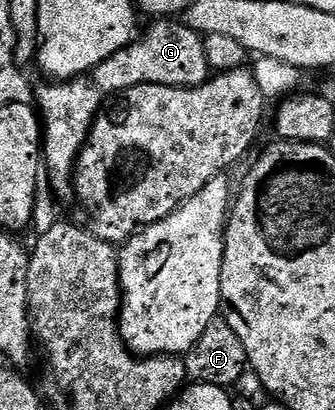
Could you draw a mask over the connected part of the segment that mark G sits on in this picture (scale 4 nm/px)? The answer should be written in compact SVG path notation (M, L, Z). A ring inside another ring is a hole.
M157 19L152 24L153 26L146 31L145 38L143 38L143 33L143 36L134 40L132 45L128 45L126 49L120 49L115 55L111 55L111 59L99 63L89 73L74 77L72 81L50 84L53 86L50 89L43 90L42 93L40 90L39 117L43 122L43 169L47 177L49 173L49 181L53 184L53 189L59 196L70 198L74 196L77 157L89 140L89 132L93 129L93 122L96 121L97 114L102 112L103 106L110 100L108 97L112 93L122 92L121 94L124 94L126 91L142 85L192 87L202 85L209 80L211 70L207 61L205 37L202 34L195 32L177 19Z

